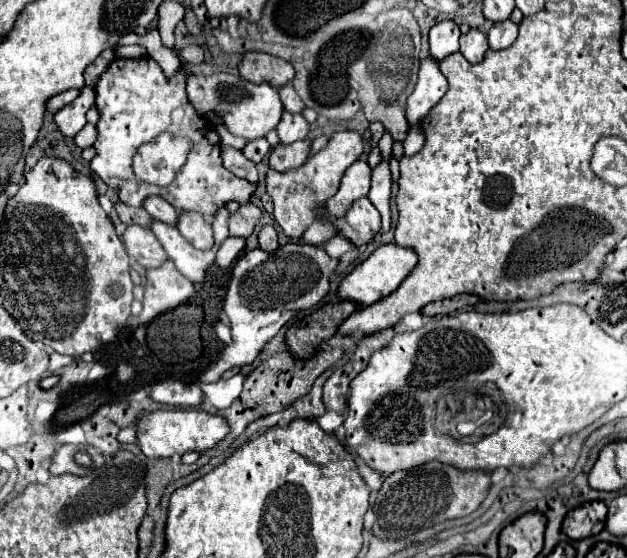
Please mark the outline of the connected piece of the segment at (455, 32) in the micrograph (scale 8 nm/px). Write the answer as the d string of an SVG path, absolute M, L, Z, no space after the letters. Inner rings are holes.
M439 21L429 31L429 45L431 45L431 57L441 61L443 57L459 51L459 25L455 21Z

